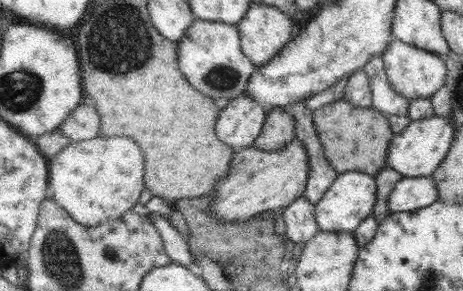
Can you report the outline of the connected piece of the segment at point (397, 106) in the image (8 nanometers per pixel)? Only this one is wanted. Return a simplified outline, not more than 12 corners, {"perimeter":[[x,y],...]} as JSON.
{"perimeter":[[381,55],[363,70],[371,107],[407,116],[410,101],[392,89]]}

